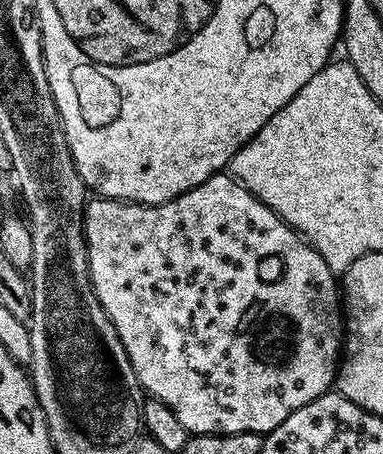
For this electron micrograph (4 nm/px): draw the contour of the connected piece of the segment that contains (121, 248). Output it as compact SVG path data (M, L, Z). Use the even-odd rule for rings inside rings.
M229 172L213 173L202 185L189 189L187 193L182 193L168 203L160 203L159 205L135 205L133 201L114 201L110 197L95 196L93 199L87 200L86 208L82 214L82 230L86 236L90 282L96 291L96 299L100 299L100 307L104 307L108 319L112 319L112 327L116 327L116 335L120 335L120 343L124 343L124 351L128 351L128 359L132 363L132 371L136 371L136 379L151 398L163 401L171 409L172 414L180 419L180 423L184 425L190 435L199 433L261 433L265 435L271 433L276 427L280 427L280 423L284 423L284 419L288 419L288 415L292 415L292 411L312 403L312 399L327 392L335 384L340 350L344 344L344 309L340 304L340 285L336 280L336 275L302 234L297 233L291 225L280 220L267 205L260 203L260 199L256 199L256 195L252 195L239 181L231 177Z

